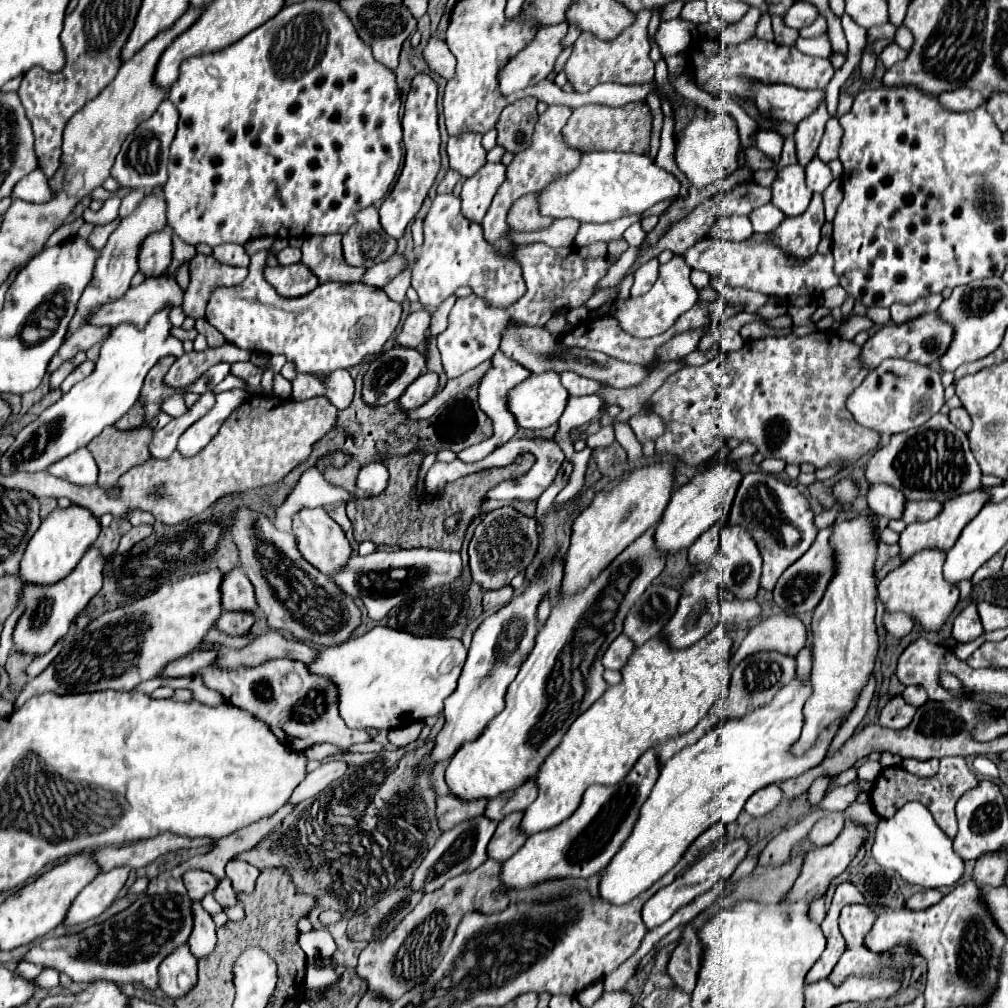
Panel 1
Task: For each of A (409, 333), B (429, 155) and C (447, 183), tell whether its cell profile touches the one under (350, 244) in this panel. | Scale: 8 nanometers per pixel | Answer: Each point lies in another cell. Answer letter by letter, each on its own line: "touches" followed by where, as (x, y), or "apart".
A: apart
B: touches (382, 227)
C: apart

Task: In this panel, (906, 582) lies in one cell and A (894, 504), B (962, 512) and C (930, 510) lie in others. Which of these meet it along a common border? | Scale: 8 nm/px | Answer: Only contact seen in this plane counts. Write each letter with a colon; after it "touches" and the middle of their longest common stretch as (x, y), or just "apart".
A: apart
B: touches (924, 549)
C: apart

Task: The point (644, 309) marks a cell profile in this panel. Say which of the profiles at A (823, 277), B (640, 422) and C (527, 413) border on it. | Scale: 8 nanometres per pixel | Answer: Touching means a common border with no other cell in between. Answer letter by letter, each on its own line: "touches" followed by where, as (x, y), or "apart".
A: touches (684, 262)
B: apart
C: apart

